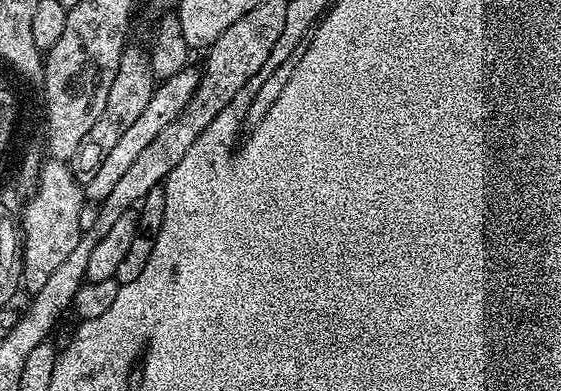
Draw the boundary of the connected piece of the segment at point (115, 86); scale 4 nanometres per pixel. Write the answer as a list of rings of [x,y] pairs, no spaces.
[[[124,47],[121,54],[121,62],[117,66],[117,75],[109,86],[109,98],[105,98],[105,110],[101,110],[101,118],[93,122],[93,127],[89,129],[89,134],[85,134],[81,146],[77,146],[77,154],[69,162],[71,171],[75,179],[79,182],[86,181],[88,176],[92,176],[105,162],[105,154],[113,150],[117,138],[137,122],[137,117],[149,106],[149,98],[155,93],[157,87],[157,77],[151,72],[151,57],[146,51],[139,48]]]

